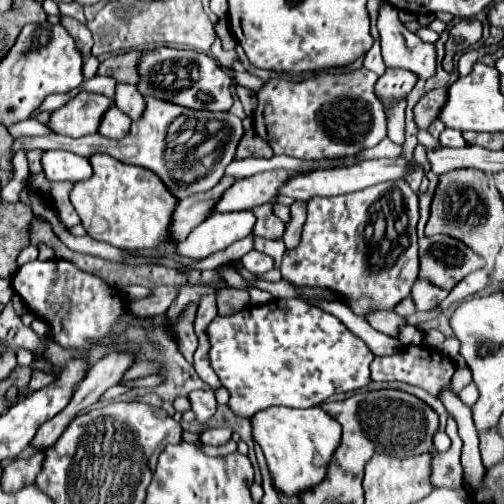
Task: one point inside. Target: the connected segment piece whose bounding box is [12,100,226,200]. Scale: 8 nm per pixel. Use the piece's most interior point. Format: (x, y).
(144, 146)

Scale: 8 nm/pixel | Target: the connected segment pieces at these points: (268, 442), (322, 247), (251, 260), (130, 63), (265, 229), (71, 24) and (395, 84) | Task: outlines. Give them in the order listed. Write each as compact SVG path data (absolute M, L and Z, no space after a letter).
M278 406L258 412L258 416L252 418L252 434L266 456L276 492L284 496L300 496L318 486L326 478L328 464L340 446L340 424L320 406L304 410Z
M404 180L402 190L394 190L392 186L396 188L396 182L384 182L346 196L310 200L300 244L282 256L282 278L302 288L324 288L362 318L370 312L394 310L398 302L410 296L412 284L418 278L418 196Z
M256 250L244 254L240 258L240 262L242 262L242 266L246 270L250 270L256 276L260 276L260 274L264 274L264 272L268 272L268 270L274 268L274 260L270 256L266 256L266 254L262 254L262 252L256 252Z
M126 52L120 56L110 56L104 60L98 68L98 74L102 76L112 76L116 82L124 84L136 84L138 82L138 72L134 72L134 60L138 60L140 52Z
M266 204L266 208L254 208L252 212L256 216L254 224L254 236L262 236L268 240L280 240L284 234L284 222L278 220L272 214L272 204Z
M62 16L60 24L64 28L68 28L68 32L74 36L82 56L88 58L90 56L90 48L92 48L92 36L90 36L90 30L86 28L86 24L82 24L82 22L78 22L76 18L70 18L70 16Z
M388 68L388 70L384 72L384 76L378 78L374 90L376 90L376 94L378 94L384 102L390 102L390 100L406 98L406 94L414 88L416 80L418 80L418 76L414 76L414 72Z

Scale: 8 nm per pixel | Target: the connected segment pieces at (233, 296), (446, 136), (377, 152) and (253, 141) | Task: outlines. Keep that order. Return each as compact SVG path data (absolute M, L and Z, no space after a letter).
M218 290L218 316L230 316L238 310L244 310L250 306L250 294L246 290Z
M445 128L439 136L439 141L446 147L462 147L466 144L462 133L459 130L452 128Z
M390 138L382 140L378 146L360 152L360 156L364 158L398 158L402 154L402 146L394 144Z
M254 130L244 134L236 152L236 158L248 158L248 156L262 156L262 158L274 156L270 144L266 140L260 140L260 136Z

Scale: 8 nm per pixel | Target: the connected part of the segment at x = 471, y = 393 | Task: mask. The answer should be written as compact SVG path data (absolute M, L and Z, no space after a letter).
M471 382L469 385L467 385L460 393L459 397L466 404L468 407L472 407L476 400L479 398L479 391L474 384L474 382Z

